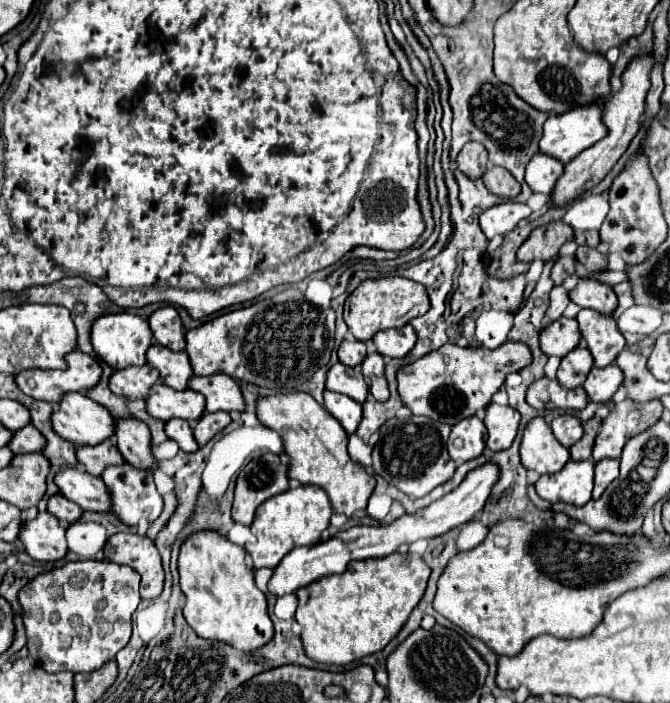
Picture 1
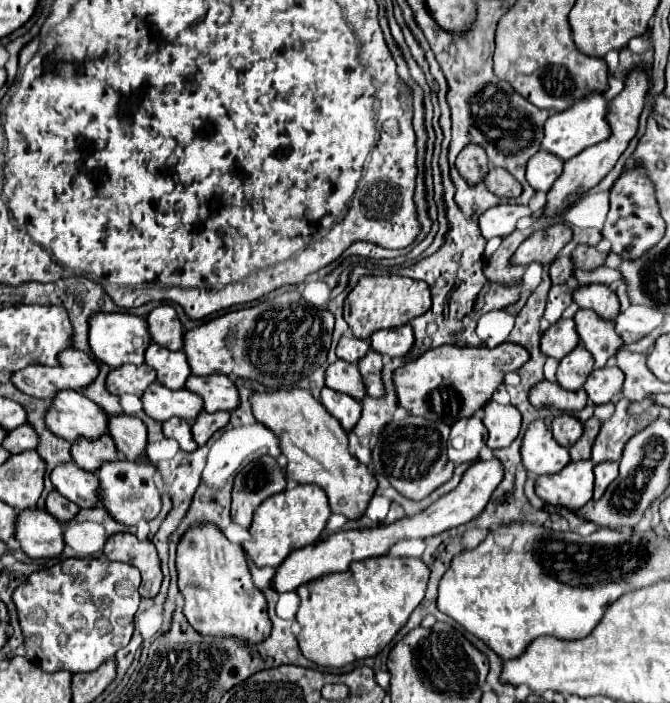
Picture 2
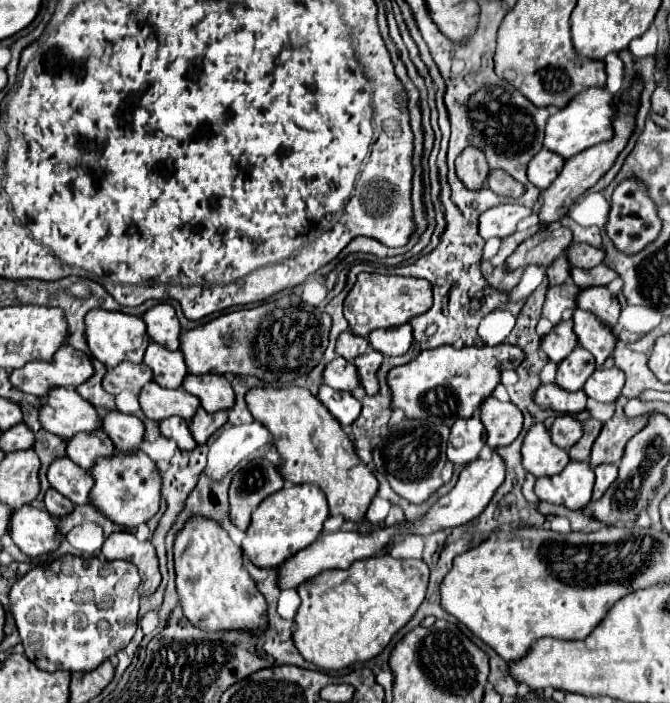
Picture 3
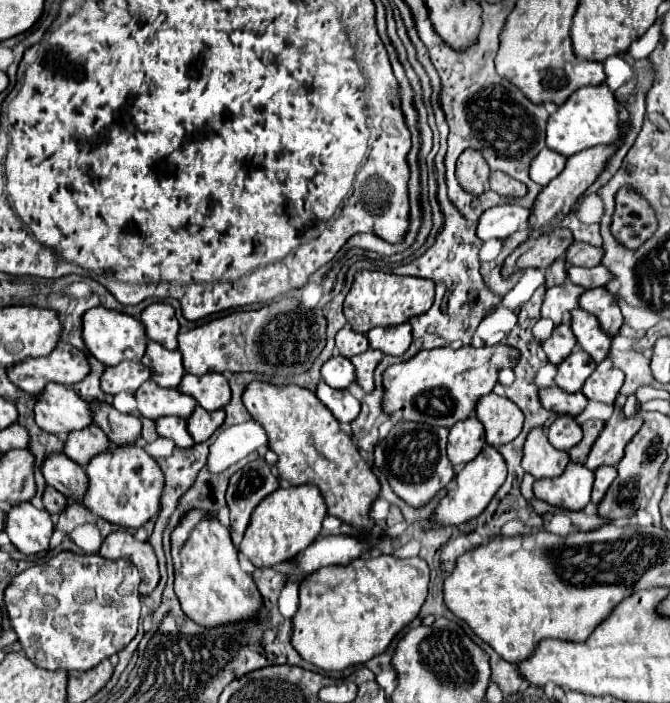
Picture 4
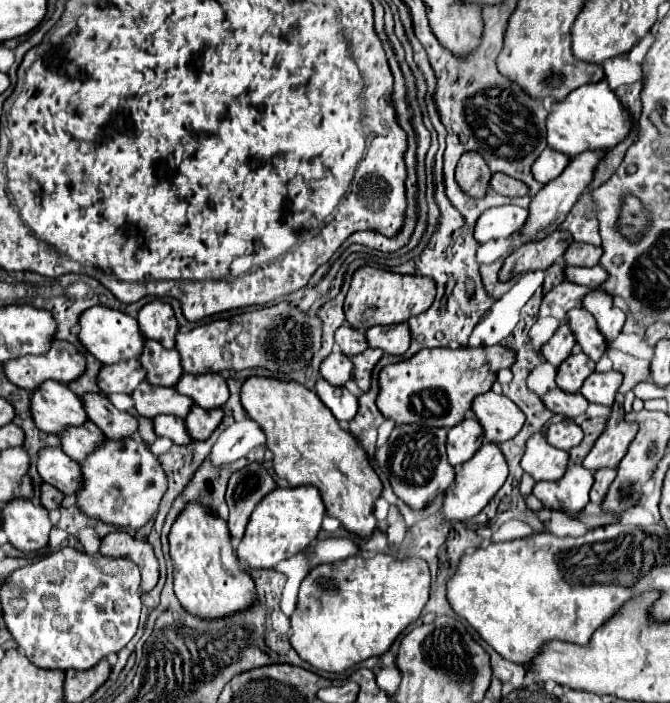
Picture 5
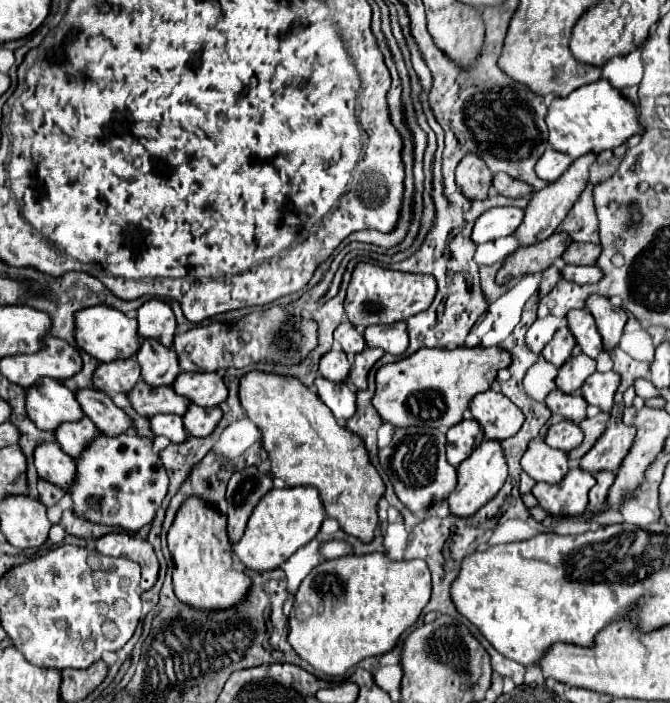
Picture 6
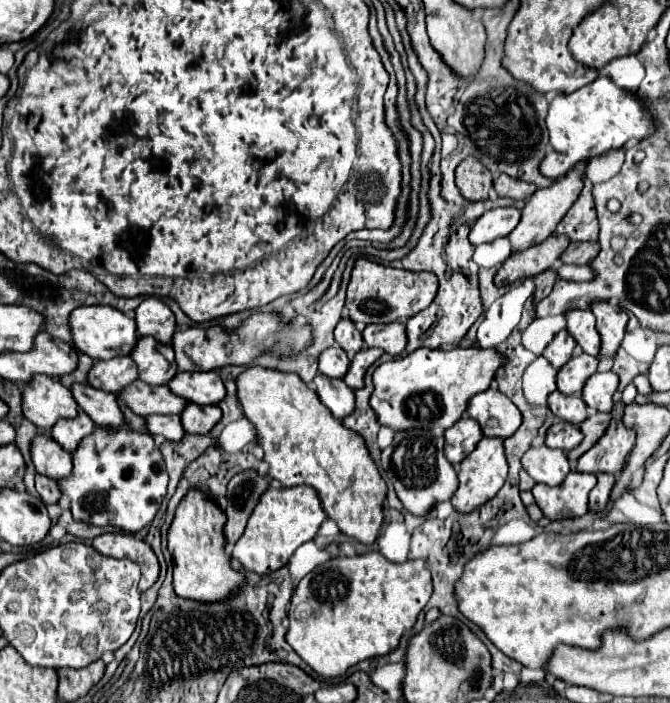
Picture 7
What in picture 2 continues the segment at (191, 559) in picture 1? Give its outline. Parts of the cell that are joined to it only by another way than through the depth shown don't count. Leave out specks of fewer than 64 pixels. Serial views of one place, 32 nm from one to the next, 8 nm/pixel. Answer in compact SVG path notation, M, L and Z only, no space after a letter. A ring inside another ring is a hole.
M200 524L190 528L182 536L178 544L176 570L178 570L178 588L184 596L184 616L194 630L206 636L236 638L240 646L254 646L258 642L264 642L270 636L272 622L266 612L266 598L252 582L252 574L246 564L246 552L242 546L230 542L216 526Z

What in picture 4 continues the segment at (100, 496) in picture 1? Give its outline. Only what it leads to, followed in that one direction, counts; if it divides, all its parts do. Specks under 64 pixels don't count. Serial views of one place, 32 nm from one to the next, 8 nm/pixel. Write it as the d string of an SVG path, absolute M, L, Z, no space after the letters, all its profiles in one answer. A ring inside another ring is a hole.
M50 454L42 464L42 472L52 488L62 492L66 498L72 498L74 502L82 502L86 486L90 482L82 466L70 462L66 454Z

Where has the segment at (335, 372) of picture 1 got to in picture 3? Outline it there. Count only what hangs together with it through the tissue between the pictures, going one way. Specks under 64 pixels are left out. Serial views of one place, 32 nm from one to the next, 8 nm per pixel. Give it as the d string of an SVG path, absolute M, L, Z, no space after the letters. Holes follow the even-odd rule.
M336 358L332 360L326 370L324 370L324 384L340 390L340 392L352 392L354 388L360 386L360 378L358 378L358 370L352 362L346 362L344 358Z

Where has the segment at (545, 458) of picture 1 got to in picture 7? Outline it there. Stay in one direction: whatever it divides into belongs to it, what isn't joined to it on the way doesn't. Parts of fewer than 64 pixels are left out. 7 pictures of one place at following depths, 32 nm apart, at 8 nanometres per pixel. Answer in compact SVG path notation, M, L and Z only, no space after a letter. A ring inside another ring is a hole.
M546 444L530 446L530 450L522 456L522 466L536 482L548 486L558 486L570 472L566 454L562 450L548 448Z

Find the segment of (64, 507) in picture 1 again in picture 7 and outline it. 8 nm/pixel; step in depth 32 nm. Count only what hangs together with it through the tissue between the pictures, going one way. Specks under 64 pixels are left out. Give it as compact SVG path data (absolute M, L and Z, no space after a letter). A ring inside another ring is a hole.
M36 474L36 490L38 490L38 494L46 506L56 504L62 496L58 490L58 484L46 476L40 476L40 474Z

